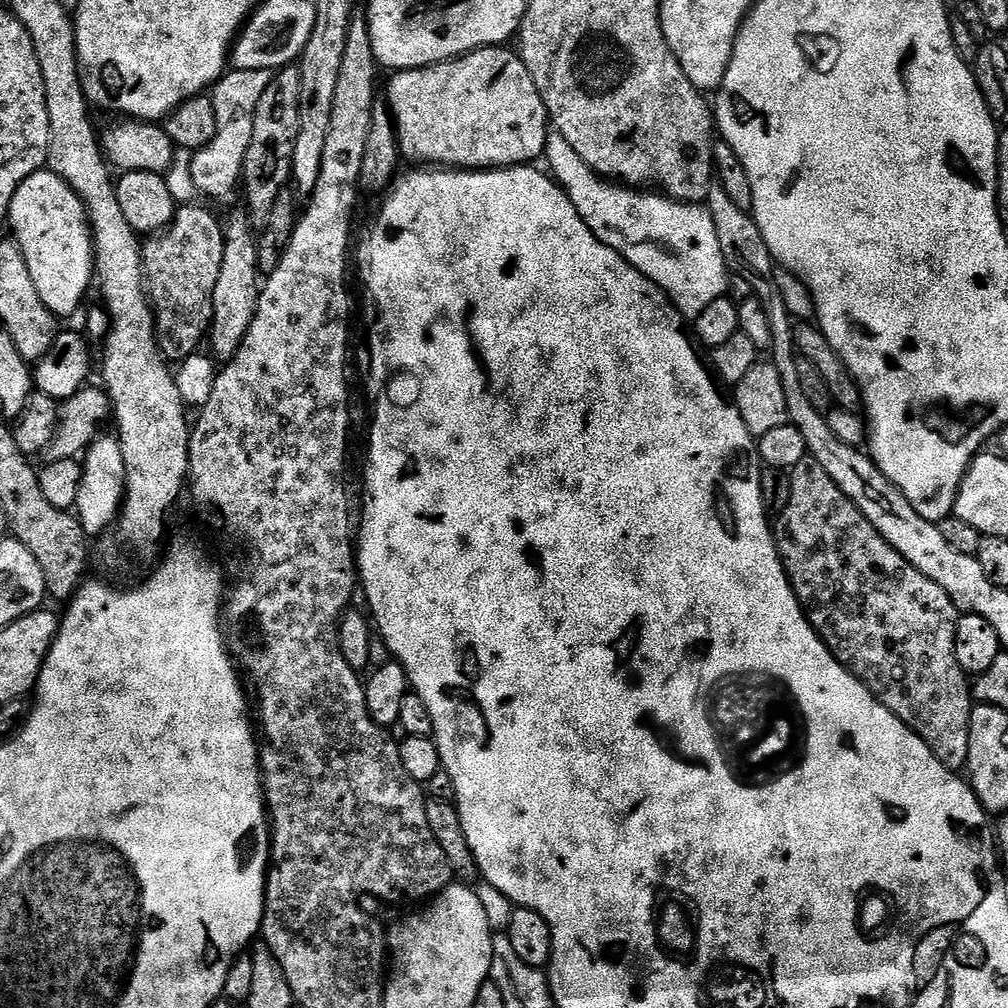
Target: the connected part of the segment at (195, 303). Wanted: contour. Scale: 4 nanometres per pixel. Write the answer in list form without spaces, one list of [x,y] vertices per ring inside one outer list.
[[[200,202],[177,207],[175,216],[142,244],[144,274],[156,314],[156,340],[169,361],[193,355],[212,327],[214,285],[222,271],[224,224]]]

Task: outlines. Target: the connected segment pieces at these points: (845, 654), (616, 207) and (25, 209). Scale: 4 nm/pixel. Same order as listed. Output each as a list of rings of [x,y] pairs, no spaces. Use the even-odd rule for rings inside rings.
[[[805,458],[798,462],[796,468],[791,469],[792,489],[790,490],[790,502],[786,502],[784,509],[775,517],[774,535],[776,537],[776,549],[780,551],[780,561],[784,563],[784,569],[788,575],[788,580],[792,584],[792,589],[796,591],[796,597],[804,605],[805,613],[813,628],[820,633],[825,644],[831,648],[832,653],[840,659],[840,663],[845,664],[850,671],[864,681],[865,686],[879,698],[887,708],[889,708],[902,722],[906,722],[916,732],[924,737],[925,742],[932,747],[932,752],[942,763],[953,770],[960,770],[967,765],[968,755],[970,754],[970,718],[974,707],[974,688],[970,683],[969,673],[962,670],[962,666],[956,657],[954,642],[956,641],[956,622],[958,619],[958,609],[956,603],[938,584],[922,570],[910,566],[906,558],[882,534],[878,534],[875,526],[869,522],[854,506],[854,502],[848,495],[826,474],[818,461],[811,458]]]
[[[555,130],[549,131],[543,159],[548,160],[547,167],[551,175],[568,195],[570,202],[574,202],[586,226],[590,226],[590,230],[603,244],[609,244],[615,252],[624,255],[639,272],[646,274],[646,278],[653,280],[668,295],[673,306],[684,315],[685,321],[695,322],[698,314],[702,314],[702,310],[706,310],[710,302],[727,293],[730,269],[718,242],[718,230],[714,230],[714,218],[709,214],[707,207],[696,202],[674,200],[664,194],[647,196],[642,192],[644,190],[621,186],[601,176],[586,162],[582,162],[582,158],[578,158],[578,150],[574,150],[568,139]]]
[[[41,170],[30,174],[18,186],[8,211],[7,223],[12,224],[14,238],[26,258],[26,266],[30,266],[30,278],[34,278],[34,286],[38,286],[38,294],[42,302],[58,318],[68,316],[80,304],[80,299],[94,284],[96,253],[92,247],[92,229],[88,227],[88,211],[84,208],[76,191],[58,174],[51,170]]]

